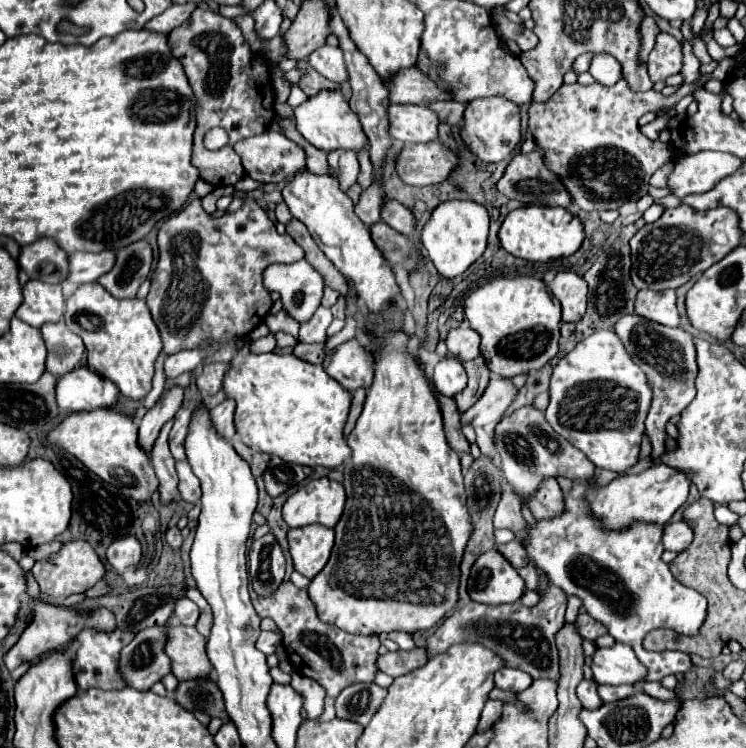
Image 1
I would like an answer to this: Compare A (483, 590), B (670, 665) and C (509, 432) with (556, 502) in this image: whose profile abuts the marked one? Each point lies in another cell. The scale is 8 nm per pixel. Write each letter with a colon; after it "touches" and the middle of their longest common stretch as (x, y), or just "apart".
A: apart
B: touches (556, 514)
C: touches (539, 485)

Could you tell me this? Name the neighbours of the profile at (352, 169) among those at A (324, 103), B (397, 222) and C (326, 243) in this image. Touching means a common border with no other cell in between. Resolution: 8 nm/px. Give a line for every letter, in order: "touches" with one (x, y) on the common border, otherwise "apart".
A: touches (343, 149)
B: apart
C: touches (340, 186)

